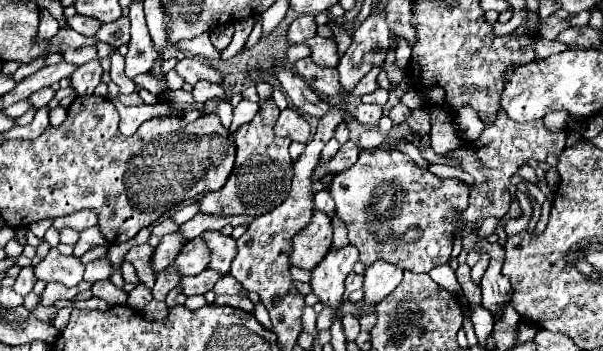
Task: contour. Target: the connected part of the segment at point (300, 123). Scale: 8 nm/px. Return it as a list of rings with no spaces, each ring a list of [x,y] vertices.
[[[287,107],[281,111],[274,126],[279,137],[291,137],[293,141],[307,143],[310,137],[310,125],[295,109]]]

